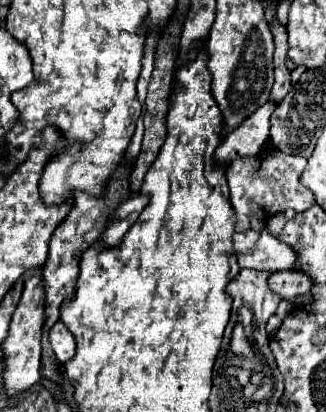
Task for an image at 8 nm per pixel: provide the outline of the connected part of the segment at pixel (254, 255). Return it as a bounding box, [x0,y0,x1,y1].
[238,227,294,271]

